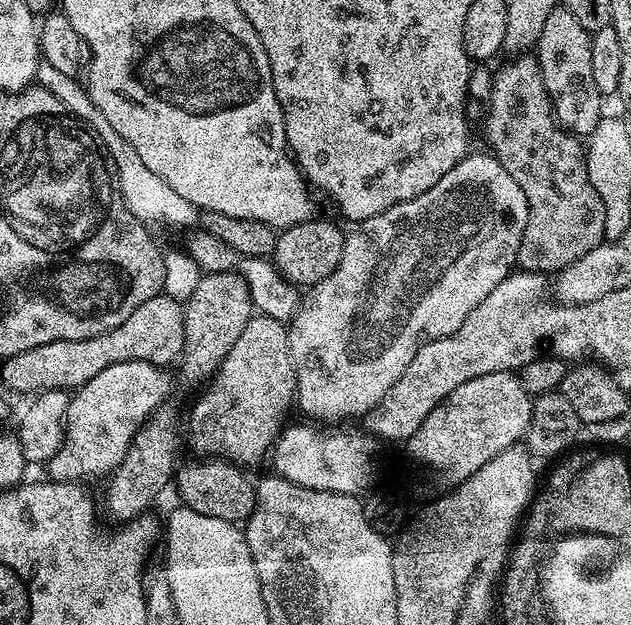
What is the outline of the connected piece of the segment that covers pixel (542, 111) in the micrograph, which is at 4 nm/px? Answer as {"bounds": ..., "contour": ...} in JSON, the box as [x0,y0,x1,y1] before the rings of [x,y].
{"bounds":[486,56,604,276],"contour":[[[514,56],[510,59],[507,66],[497,68],[493,75],[488,101],[490,111],[486,114],[486,142],[490,145],[487,147],[494,159],[506,169],[508,176],[520,184],[528,211],[522,227],[517,265],[532,274],[554,276],[568,264],[580,260],[584,252],[592,252],[592,248],[604,241],[604,203],[588,178],[583,143],[570,131],[563,130],[554,117],[554,105],[550,102],[548,88],[544,88],[537,57]]]}

